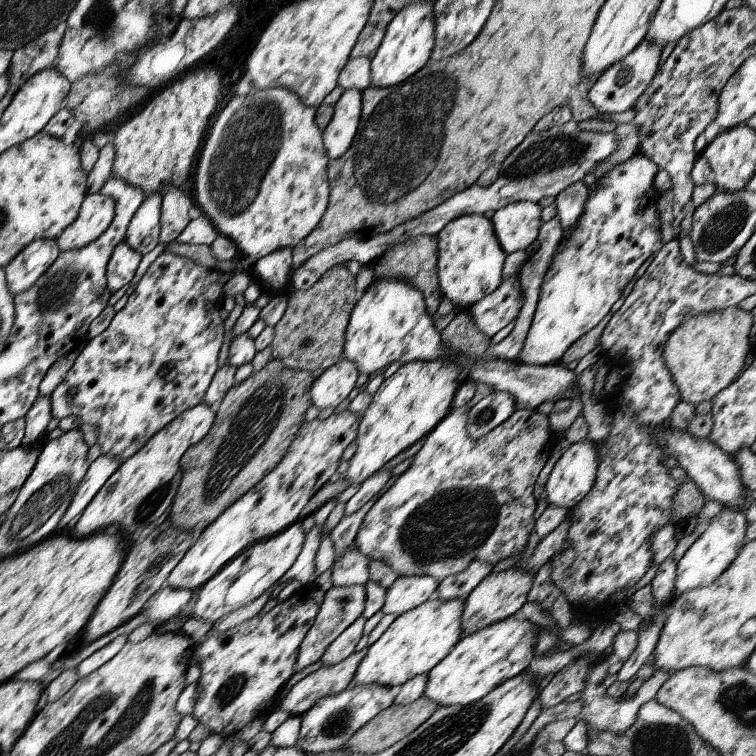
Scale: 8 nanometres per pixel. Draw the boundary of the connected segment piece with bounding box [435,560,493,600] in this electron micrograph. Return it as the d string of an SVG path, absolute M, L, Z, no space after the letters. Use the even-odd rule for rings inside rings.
M475 560L464 570L447 576L439 581L435 592L442 600L452 600L456 597L464 599L493 571L493 564Z

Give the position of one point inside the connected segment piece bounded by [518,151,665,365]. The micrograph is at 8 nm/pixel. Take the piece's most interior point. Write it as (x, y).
(619, 230)

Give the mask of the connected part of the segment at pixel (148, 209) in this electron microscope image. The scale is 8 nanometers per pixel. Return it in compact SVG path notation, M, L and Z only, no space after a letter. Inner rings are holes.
M148 195L136 210L127 228L125 241L141 255L154 250L159 243L161 231L162 195Z

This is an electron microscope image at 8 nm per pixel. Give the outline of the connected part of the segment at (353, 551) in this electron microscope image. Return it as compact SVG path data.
M352 542L344 552L333 562L332 582L337 587L350 585L365 585L369 578L370 559L365 557Z

